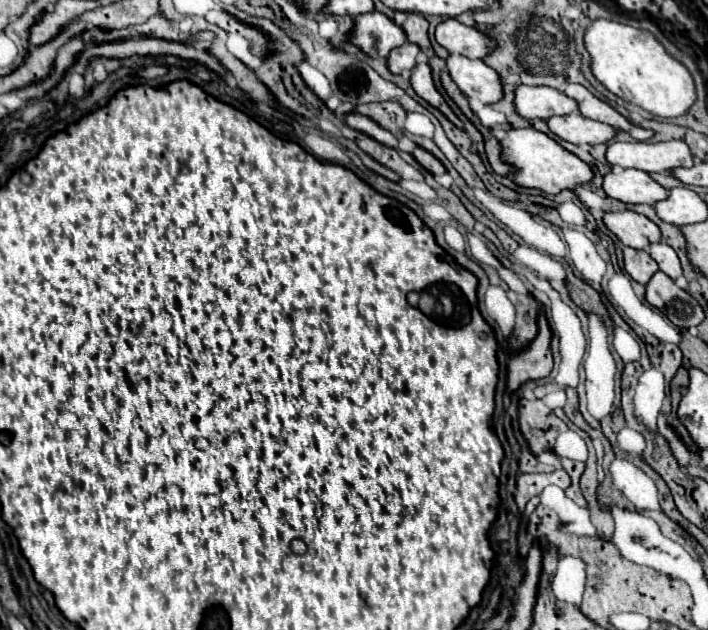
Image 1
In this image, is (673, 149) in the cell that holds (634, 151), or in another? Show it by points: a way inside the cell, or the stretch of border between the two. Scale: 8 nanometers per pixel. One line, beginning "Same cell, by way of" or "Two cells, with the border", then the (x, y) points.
Same cell, by way of (653, 154)

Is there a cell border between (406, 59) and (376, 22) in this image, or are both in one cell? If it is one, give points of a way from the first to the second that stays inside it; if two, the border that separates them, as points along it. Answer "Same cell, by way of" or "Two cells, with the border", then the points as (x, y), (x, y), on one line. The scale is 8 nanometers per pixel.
Two cells, with the border (387, 59), (388, 54), (392, 52), (394, 48), (400, 48), (400, 46), (403, 46), (404, 44), (406, 44), (406, 42), (409, 41)

